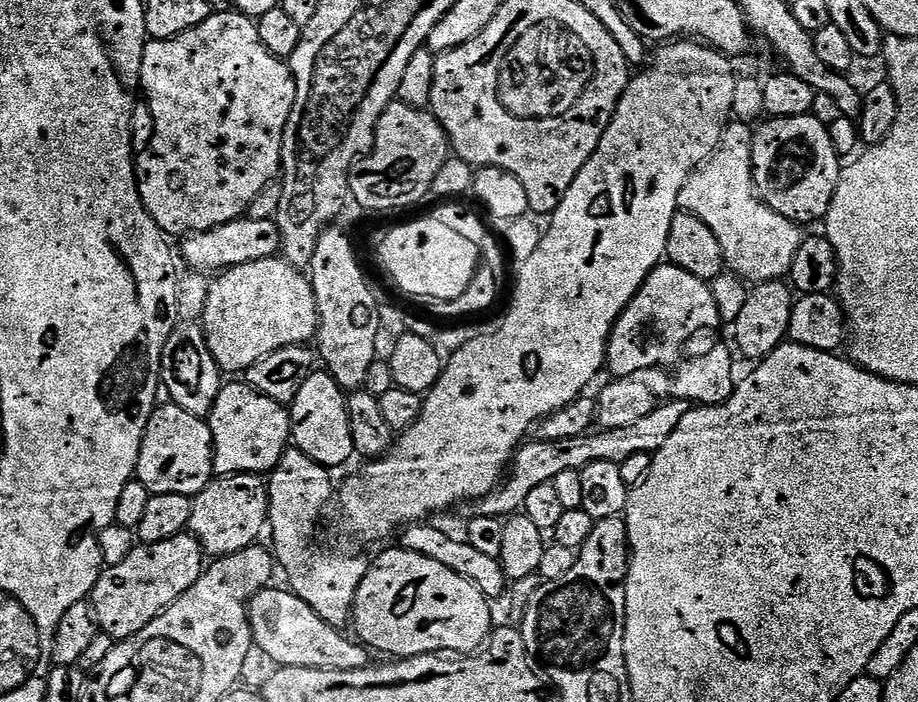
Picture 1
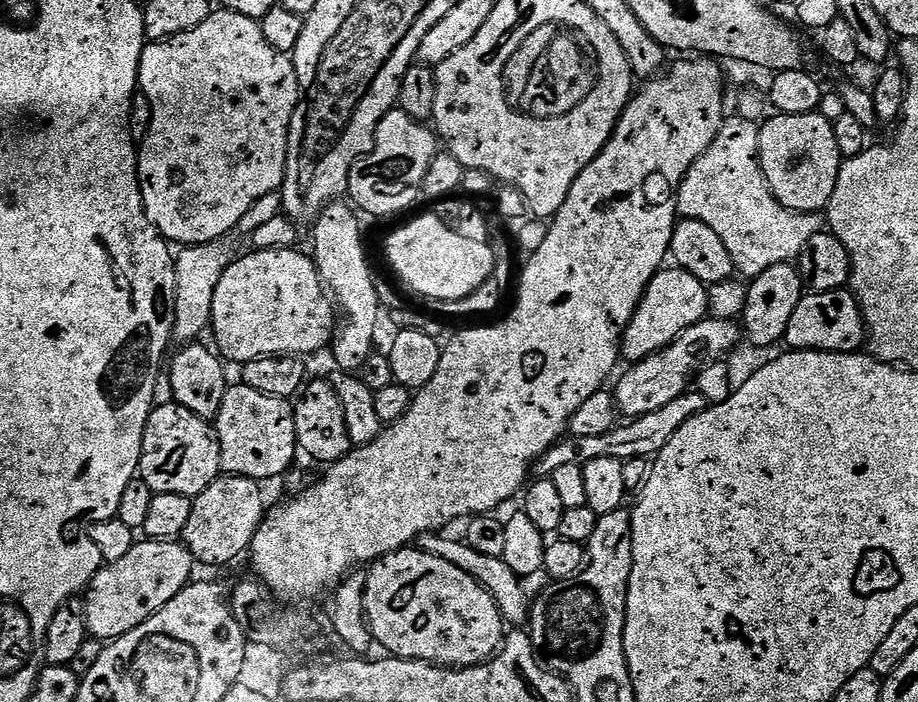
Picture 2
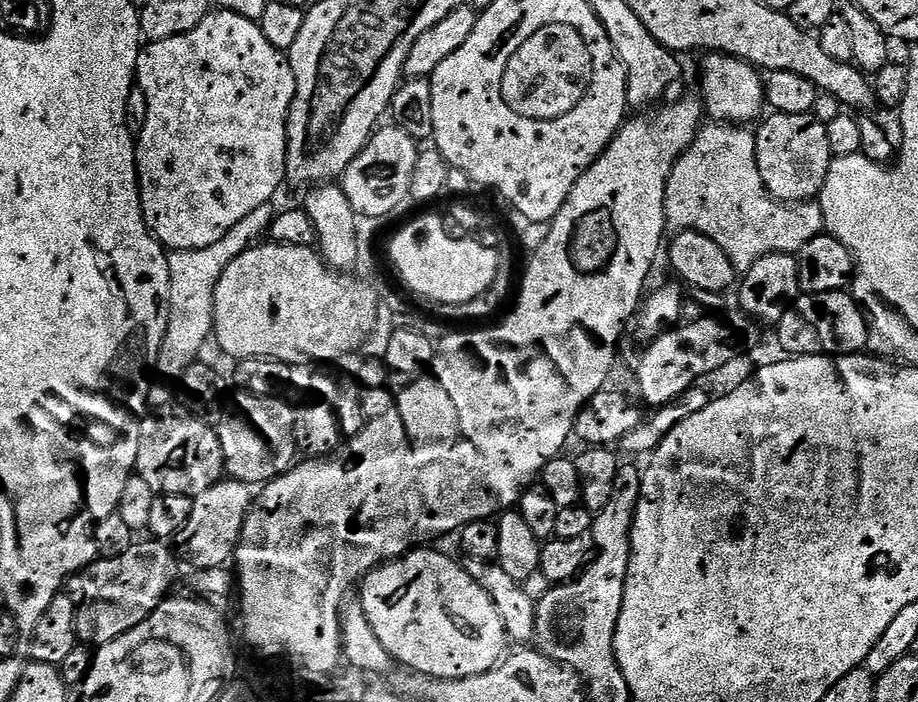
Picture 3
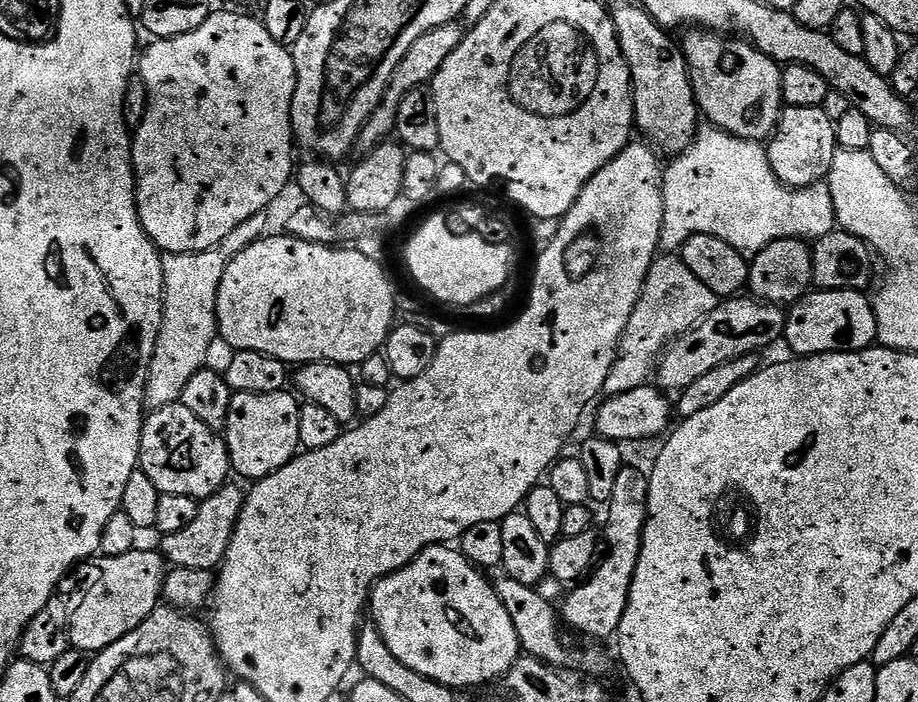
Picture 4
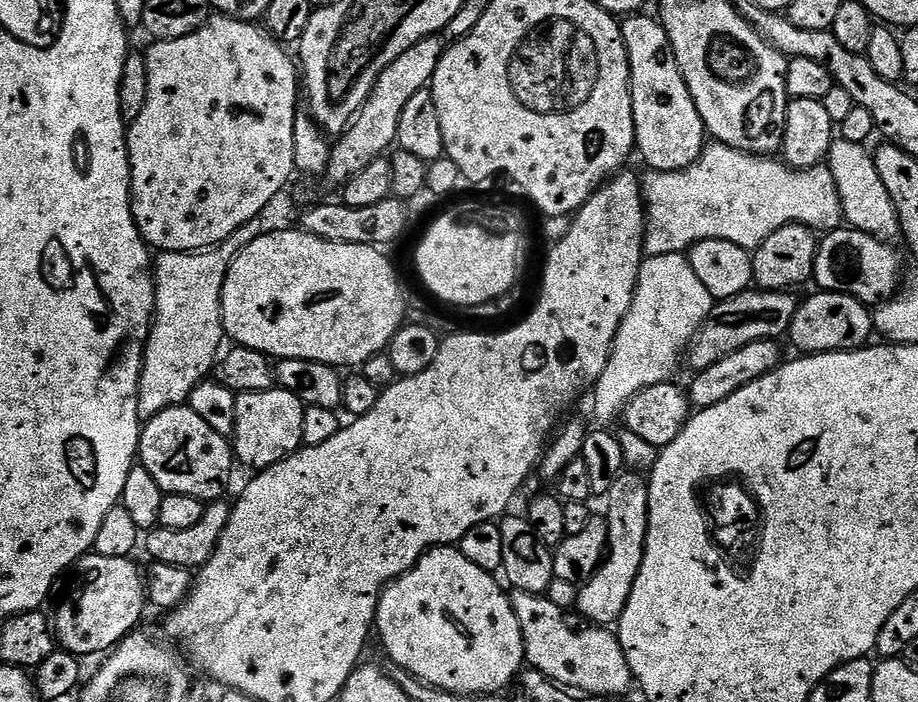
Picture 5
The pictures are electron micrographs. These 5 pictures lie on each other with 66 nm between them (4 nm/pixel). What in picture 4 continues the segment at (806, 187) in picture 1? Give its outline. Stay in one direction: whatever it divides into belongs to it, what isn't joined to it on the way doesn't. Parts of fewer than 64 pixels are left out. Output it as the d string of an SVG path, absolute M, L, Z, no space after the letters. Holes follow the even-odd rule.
M785 107L766 147L774 174L787 188L805 188L811 184L819 184L827 177L838 150L836 125L824 113L823 107Z

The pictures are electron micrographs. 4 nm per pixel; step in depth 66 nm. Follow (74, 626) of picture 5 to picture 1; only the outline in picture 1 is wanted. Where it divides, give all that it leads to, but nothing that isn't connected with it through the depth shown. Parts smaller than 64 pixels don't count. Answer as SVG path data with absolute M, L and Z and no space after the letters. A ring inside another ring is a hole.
M181 534L166 538L166 542L157 544L140 544L118 566L107 566L101 571L96 585L92 587L90 603L96 615L96 627L99 631L111 636L113 641L129 640L134 634L142 631L154 618L161 616L194 582L198 582L200 573L206 567L206 553L190 534Z

